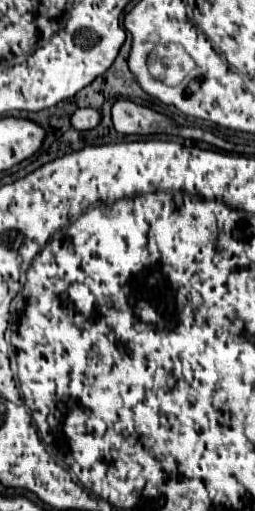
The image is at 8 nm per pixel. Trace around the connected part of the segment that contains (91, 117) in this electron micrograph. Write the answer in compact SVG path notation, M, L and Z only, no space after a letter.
M81 108L81 110L75 110L71 114L71 126L75 130L91 130L99 124L99 110L93 110L93 108Z

